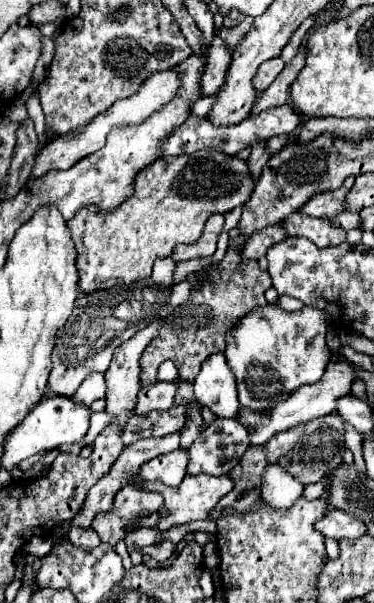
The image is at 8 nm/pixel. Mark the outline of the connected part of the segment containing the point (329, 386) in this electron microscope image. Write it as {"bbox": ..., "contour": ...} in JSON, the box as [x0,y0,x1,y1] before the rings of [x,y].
{"bbox":[236,362,356,446],"contour":[[[330,362],[324,376],[316,384],[300,386],[296,392],[292,392],[286,400],[280,400],[280,404],[276,408],[270,408],[268,412],[252,412],[250,408],[240,408],[240,412],[236,414],[236,420],[240,420],[240,424],[244,424],[244,428],[248,428],[250,444],[262,446],[276,432],[286,432],[288,428],[296,428],[296,424],[306,424],[324,414],[330,414],[336,408],[336,398],[350,394],[350,384],[354,378],[356,378],[356,374],[354,374],[350,362],[336,362],[336,364]]]}

